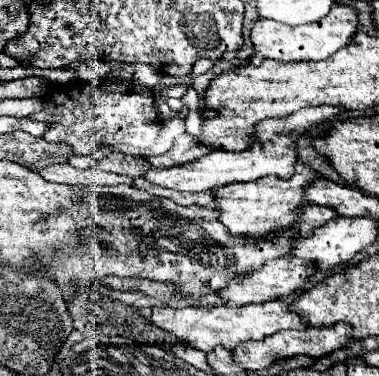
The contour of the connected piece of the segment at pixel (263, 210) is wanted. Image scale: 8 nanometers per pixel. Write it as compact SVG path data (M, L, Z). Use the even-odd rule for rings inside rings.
M298 164L294 166L294 176L290 180L278 180L270 176L258 178L254 182L236 182L216 188L212 190L212 196L216 200L214 208L220 214L218 220L232 236L264 236L276 228L290 228L298 220L298 208L306 206L302 194L314 178L318 178L318 172L306 164Z

